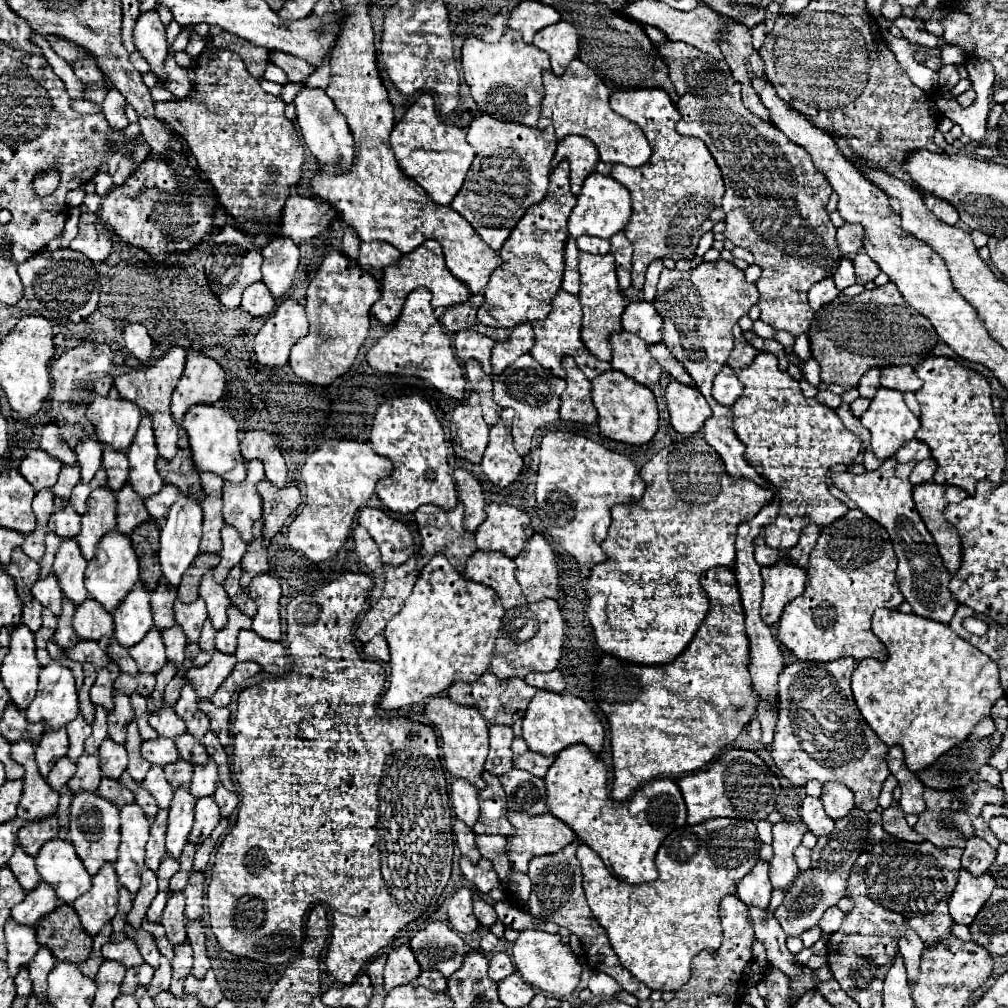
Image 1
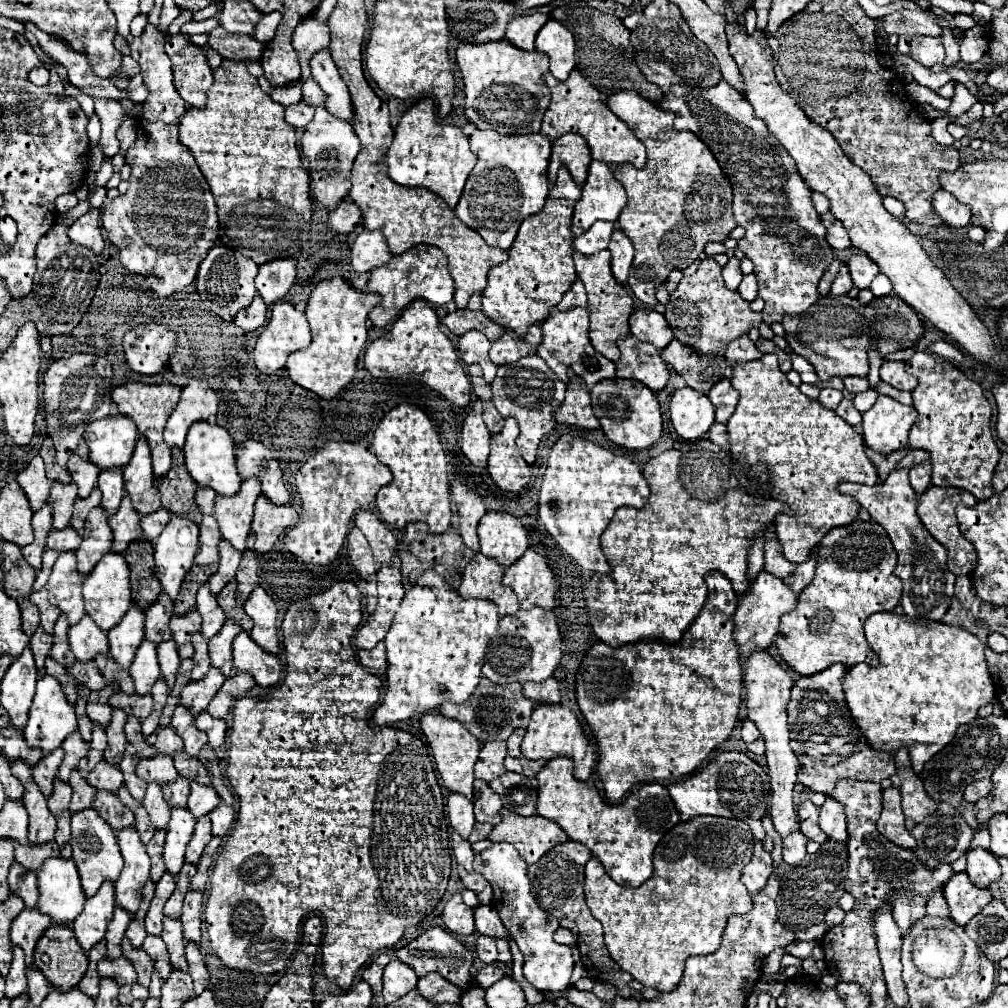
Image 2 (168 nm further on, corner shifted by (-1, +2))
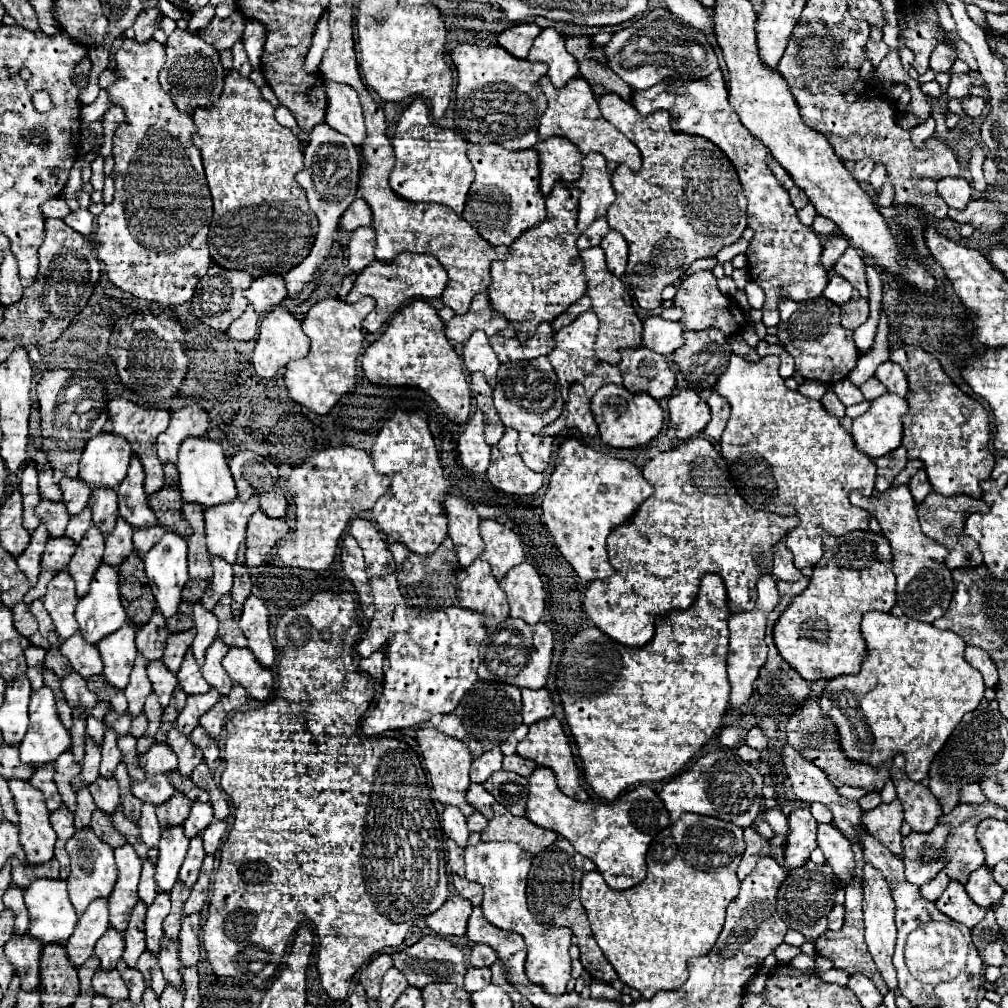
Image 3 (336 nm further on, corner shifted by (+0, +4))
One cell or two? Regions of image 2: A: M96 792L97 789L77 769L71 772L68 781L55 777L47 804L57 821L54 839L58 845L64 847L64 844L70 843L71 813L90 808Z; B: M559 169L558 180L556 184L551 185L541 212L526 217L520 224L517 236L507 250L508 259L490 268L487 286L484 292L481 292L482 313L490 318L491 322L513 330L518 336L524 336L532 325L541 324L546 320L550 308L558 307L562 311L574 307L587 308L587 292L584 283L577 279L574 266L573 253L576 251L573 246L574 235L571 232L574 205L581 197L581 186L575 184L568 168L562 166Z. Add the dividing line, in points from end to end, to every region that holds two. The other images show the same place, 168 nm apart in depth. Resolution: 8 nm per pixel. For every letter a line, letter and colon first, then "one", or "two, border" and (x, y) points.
A: two, border (68, 781), (72, 790), (68, 804), (68, 809), (71, 812)
B: two, border (577, 279), (561, 296), (557, 306)

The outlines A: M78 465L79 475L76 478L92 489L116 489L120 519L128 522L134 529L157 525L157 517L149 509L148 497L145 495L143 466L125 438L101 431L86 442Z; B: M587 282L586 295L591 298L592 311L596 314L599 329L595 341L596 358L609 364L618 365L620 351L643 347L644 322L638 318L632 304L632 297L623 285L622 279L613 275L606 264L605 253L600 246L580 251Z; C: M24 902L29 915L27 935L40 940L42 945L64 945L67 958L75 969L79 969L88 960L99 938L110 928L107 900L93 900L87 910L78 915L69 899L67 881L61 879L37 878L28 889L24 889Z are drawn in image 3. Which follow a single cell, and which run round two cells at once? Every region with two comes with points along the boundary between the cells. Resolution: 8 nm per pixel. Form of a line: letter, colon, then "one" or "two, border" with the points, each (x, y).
A: two, border (133, 454), (127, 466), (127, 471), (116, 489)
B: one
C: two, border (78, 915), (72, 933), (64, 945)

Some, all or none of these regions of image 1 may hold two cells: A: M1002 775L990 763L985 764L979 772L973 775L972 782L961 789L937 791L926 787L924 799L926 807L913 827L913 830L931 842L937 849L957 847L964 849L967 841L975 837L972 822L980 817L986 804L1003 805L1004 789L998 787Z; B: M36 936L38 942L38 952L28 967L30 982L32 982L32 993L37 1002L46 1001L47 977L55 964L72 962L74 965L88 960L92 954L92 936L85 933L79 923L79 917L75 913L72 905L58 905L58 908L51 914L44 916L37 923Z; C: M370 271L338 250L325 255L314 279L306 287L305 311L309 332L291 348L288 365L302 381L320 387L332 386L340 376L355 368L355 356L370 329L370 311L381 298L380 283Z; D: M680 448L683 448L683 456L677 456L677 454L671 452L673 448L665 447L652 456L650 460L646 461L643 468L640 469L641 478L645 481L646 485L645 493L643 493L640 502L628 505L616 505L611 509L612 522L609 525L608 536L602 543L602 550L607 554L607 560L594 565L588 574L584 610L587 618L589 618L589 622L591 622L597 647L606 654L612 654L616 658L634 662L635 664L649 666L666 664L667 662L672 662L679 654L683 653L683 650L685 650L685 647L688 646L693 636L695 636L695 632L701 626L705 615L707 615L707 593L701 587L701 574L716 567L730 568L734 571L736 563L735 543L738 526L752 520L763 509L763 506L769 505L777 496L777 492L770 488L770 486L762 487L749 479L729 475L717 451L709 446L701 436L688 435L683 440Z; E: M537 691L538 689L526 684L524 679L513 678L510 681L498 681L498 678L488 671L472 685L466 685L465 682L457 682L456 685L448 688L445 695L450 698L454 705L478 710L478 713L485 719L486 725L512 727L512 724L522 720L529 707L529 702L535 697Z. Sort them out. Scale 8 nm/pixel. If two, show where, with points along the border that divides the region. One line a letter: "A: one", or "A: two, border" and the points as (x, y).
A: two, border (972, 781), (984, 781), (987, 784), (997, 786)
B: two, border (39, 948), (46, 948), (58, 962)
C: one
D: one
E: one

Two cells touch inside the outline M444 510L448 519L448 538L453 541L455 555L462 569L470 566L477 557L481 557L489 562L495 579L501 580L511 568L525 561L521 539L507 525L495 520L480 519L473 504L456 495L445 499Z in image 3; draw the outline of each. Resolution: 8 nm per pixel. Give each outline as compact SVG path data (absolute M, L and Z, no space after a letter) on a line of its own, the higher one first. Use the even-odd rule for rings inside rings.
M456 495L445 499L444 510L448 519L448 538L453 541L461 568L465 569L484 550L480 536L480 518L473 504Z
M480 519L480 536L484 542L480 557L489 562L495 579L501 580L511 568L525 561L521 539L507 525Z

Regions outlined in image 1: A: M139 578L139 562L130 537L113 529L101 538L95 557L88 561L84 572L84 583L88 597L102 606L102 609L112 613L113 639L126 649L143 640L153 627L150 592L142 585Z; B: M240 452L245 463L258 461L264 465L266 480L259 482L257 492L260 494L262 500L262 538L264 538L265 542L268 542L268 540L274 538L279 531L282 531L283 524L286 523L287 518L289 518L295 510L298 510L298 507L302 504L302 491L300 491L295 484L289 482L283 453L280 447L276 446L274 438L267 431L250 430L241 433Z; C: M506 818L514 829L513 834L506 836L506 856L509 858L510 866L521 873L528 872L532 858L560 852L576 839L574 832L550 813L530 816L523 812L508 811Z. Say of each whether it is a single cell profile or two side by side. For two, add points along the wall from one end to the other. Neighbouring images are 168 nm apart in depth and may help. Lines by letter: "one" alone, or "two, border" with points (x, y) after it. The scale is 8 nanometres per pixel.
A: two, border (138, 580), (124, 597), (112, 613)
B: two, border (265, 480), (278, 488), (284, 488), (290, 483)
C: one

